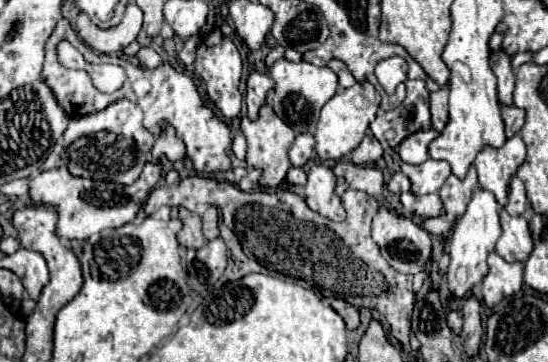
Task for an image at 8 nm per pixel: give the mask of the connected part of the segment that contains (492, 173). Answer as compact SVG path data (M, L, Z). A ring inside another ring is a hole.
M519 135L507 139L507 143L501 149L485 147L475 159L481 189L491 191L501 207L505 207L507 203L509 181L523 161L525 161L525 143Z

